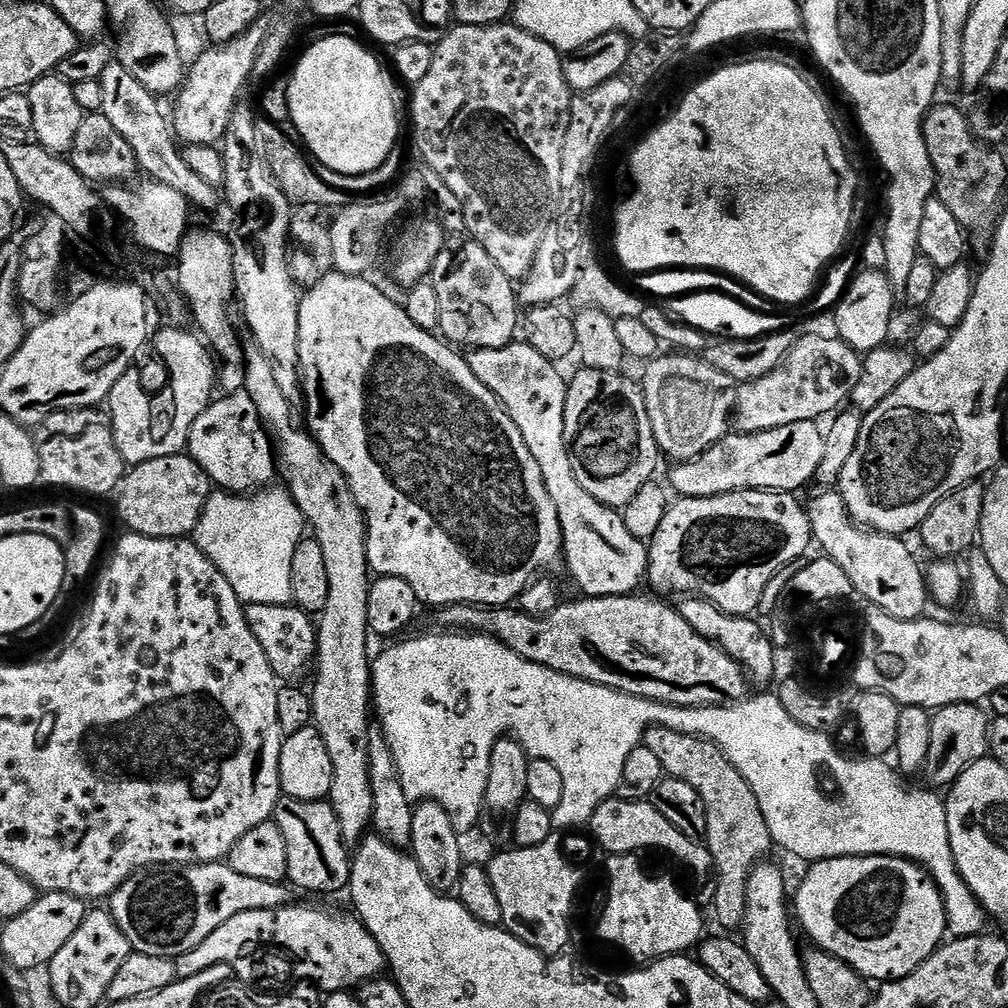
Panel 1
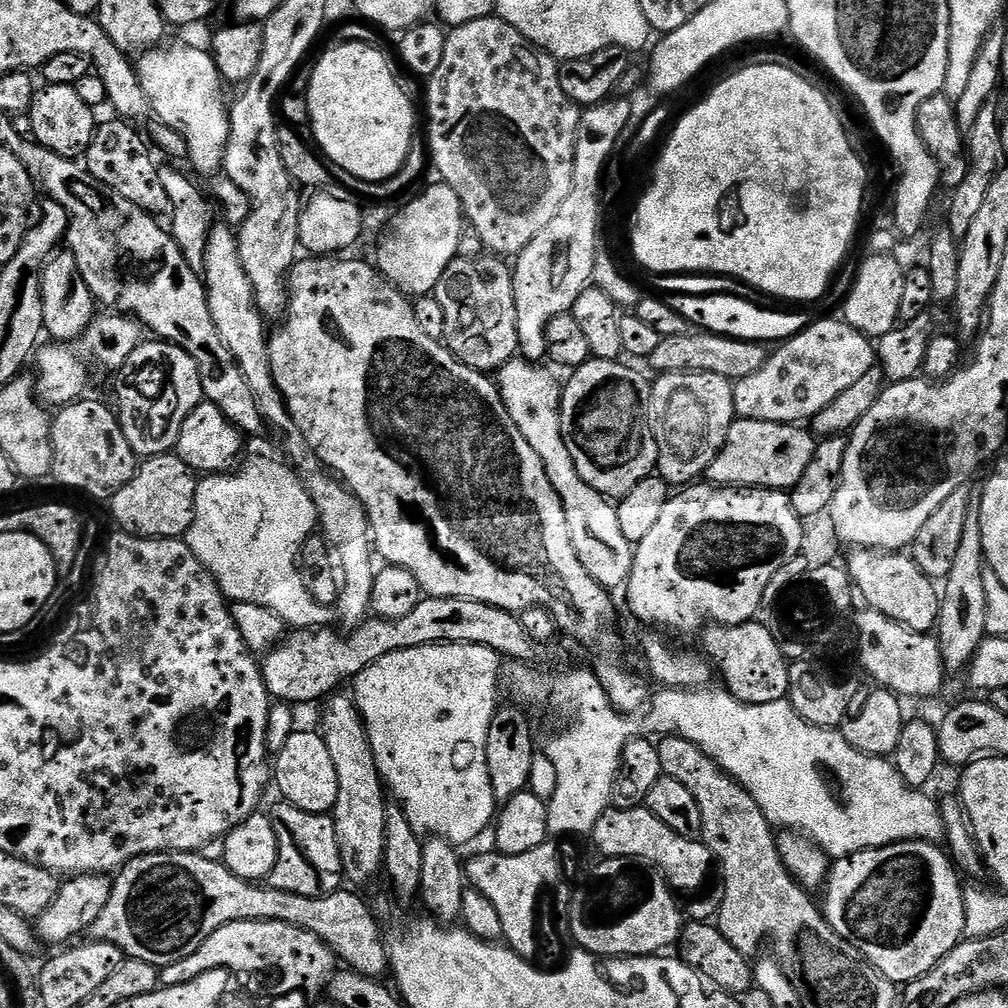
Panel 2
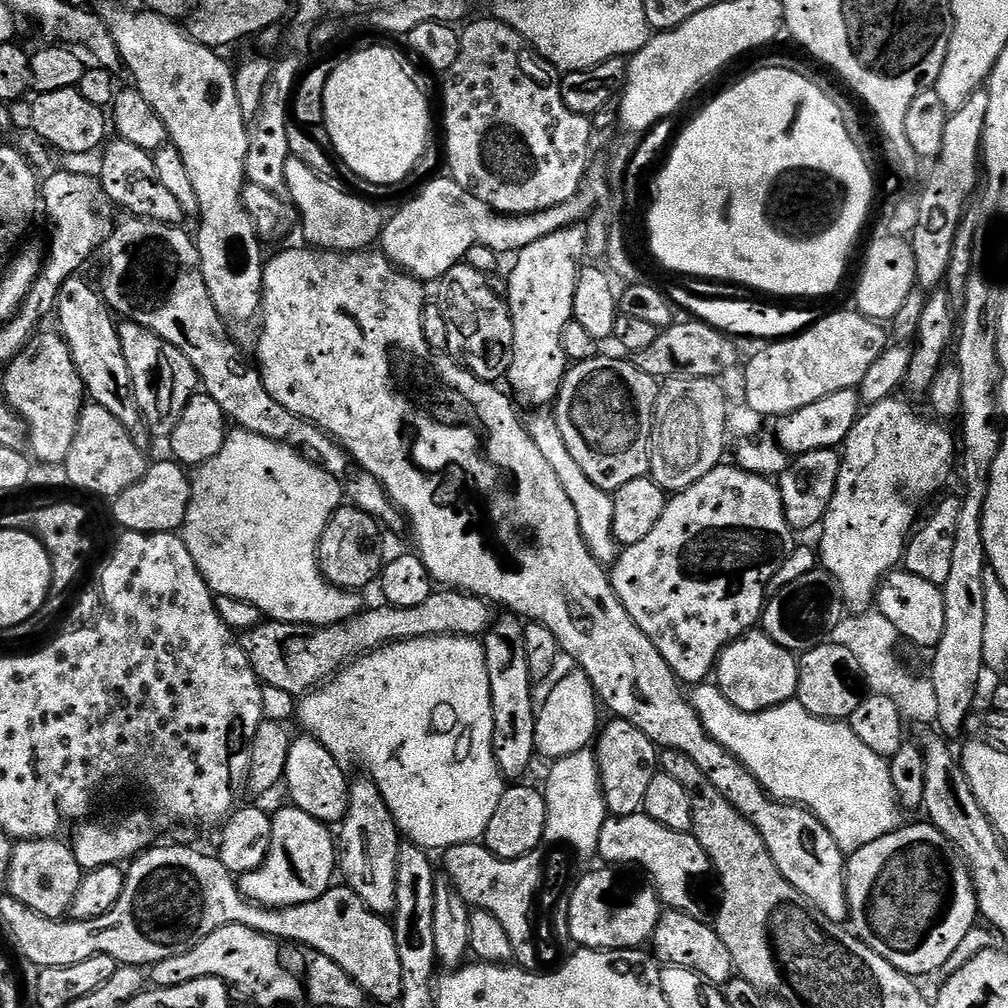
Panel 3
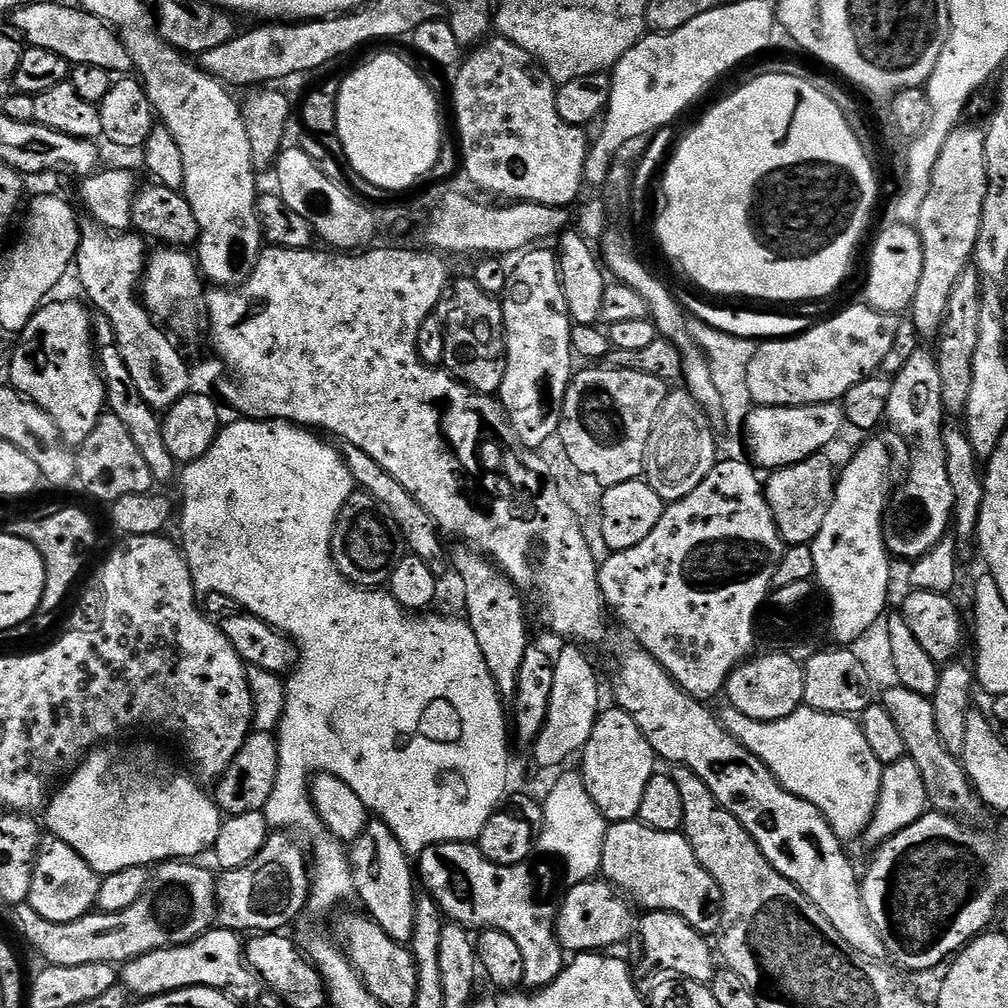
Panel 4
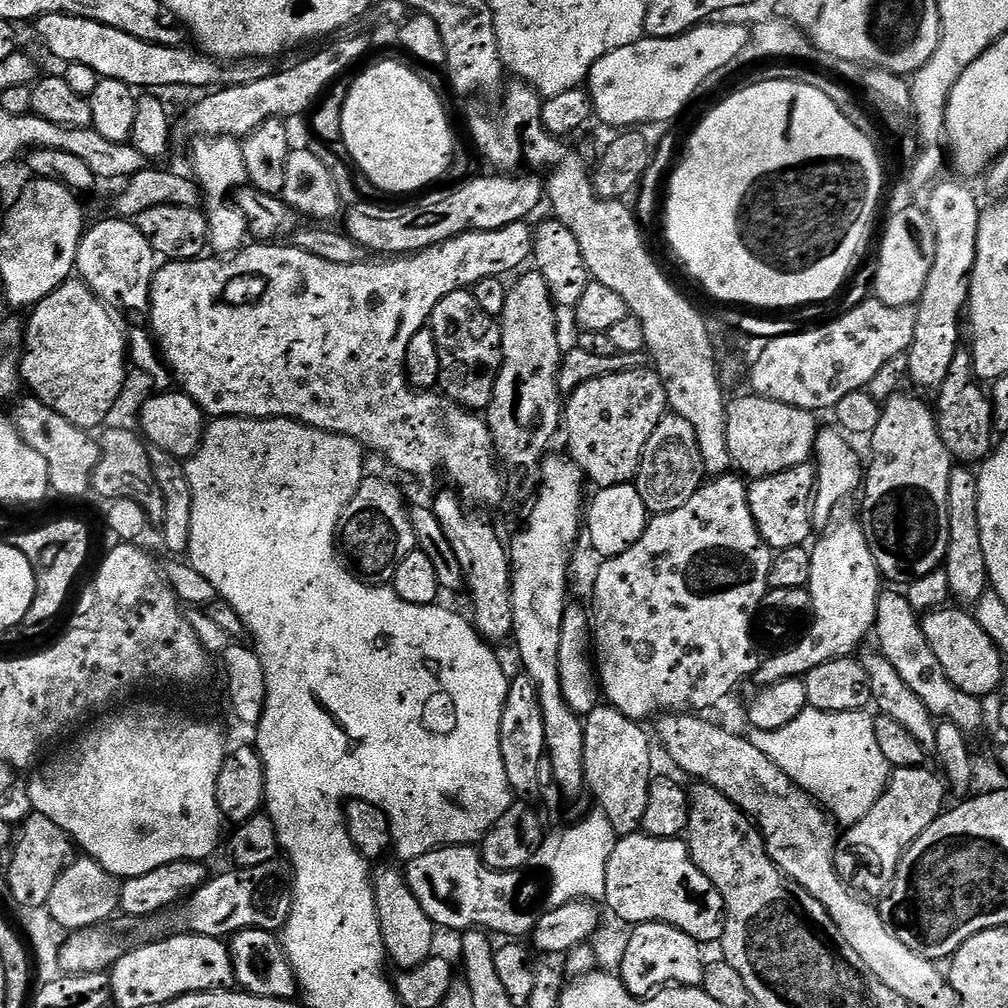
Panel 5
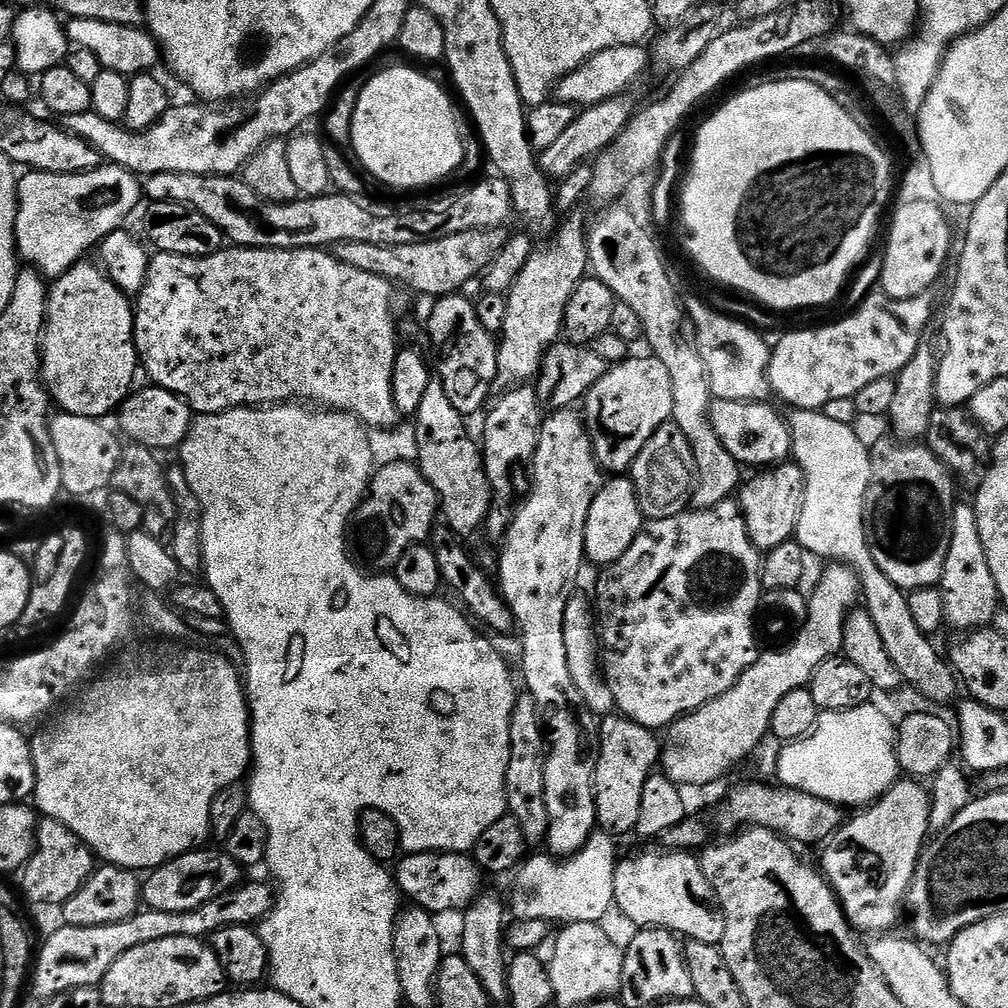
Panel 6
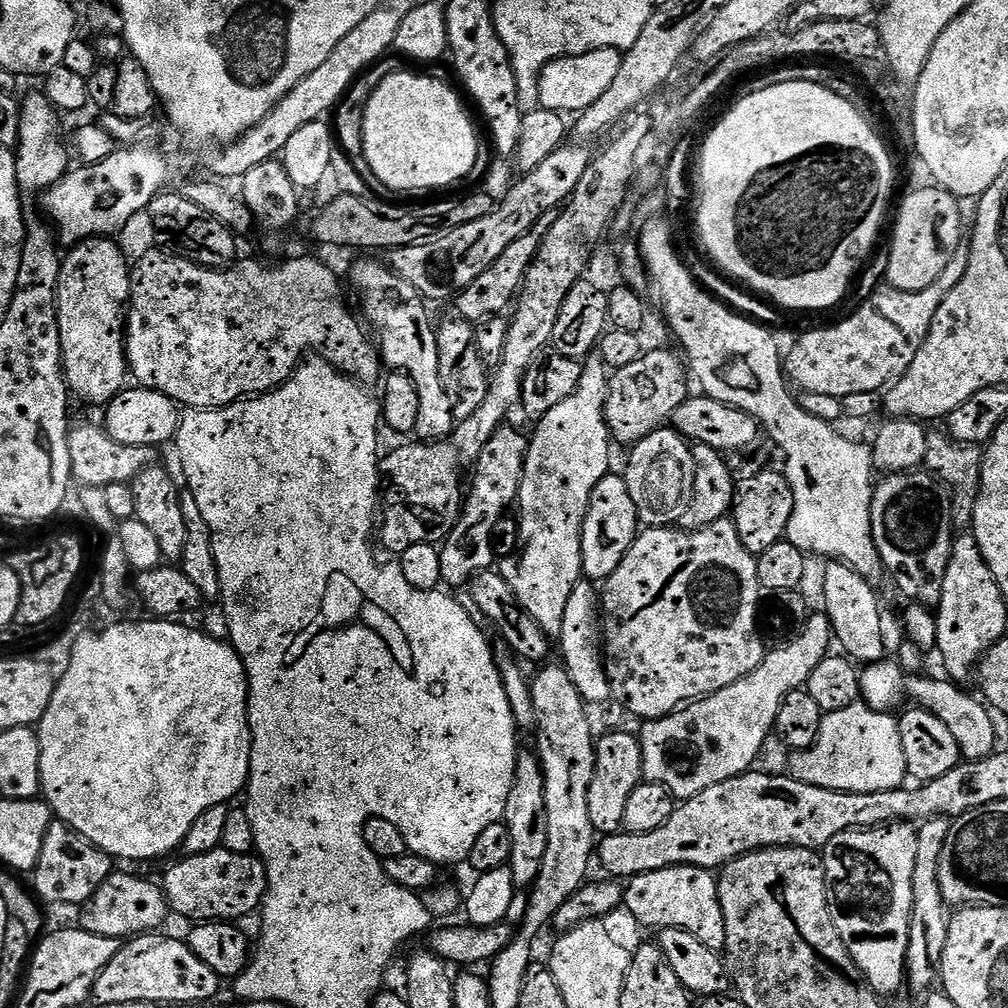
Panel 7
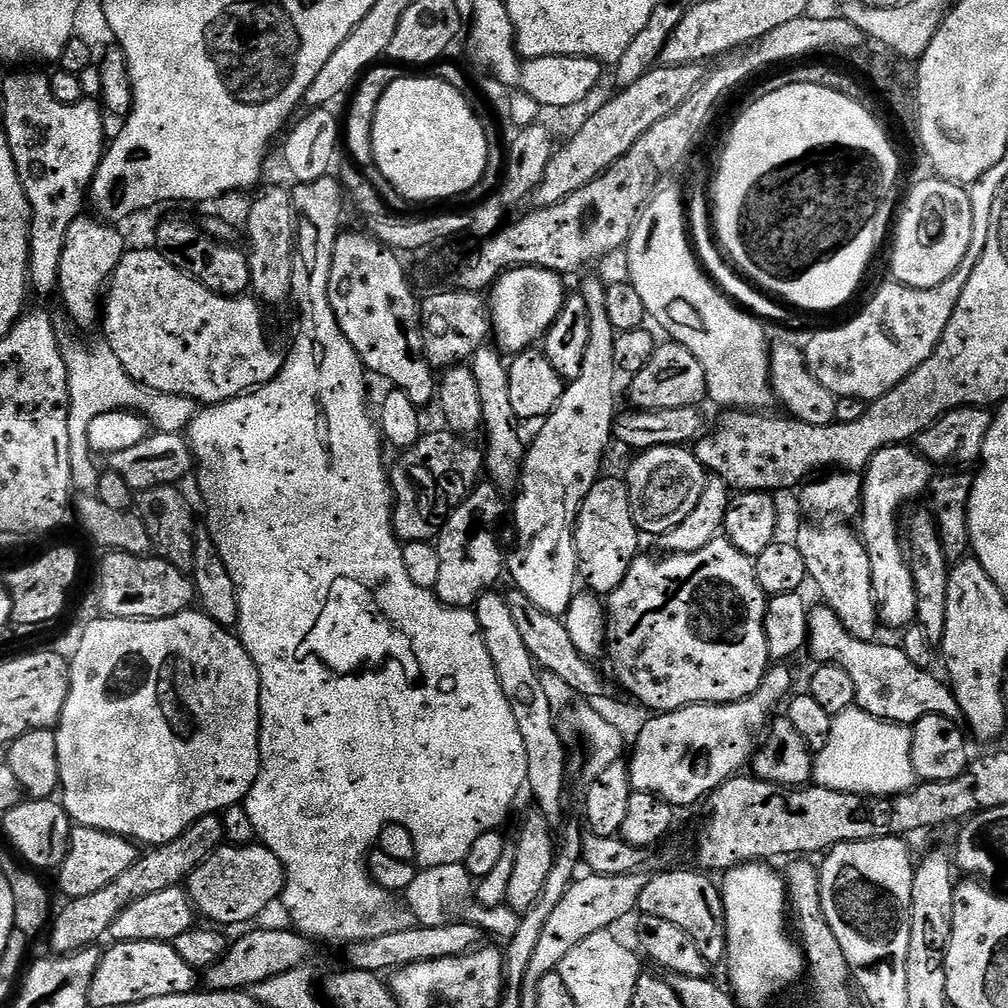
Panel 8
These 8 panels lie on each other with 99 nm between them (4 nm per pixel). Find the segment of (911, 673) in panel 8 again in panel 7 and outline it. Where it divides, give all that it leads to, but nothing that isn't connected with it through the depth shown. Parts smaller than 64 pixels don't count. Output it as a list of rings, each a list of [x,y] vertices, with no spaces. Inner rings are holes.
[[[885,658],[879,660],[877,664],[863,665],[860,672],[860,695],[863,703],[876,712],[892,712],[903,702],[904,691],[908,691],[916,699],[913,701],[919,707],[927,708],[929,712],[942,718],[942,722],[946,722],[950,734],[954,734],[954,738],[958,742],[960,754],[964,760],[981,760],[991,756],[998,748],[996,724],[992,721],[993,713],[975,695],[972,697],[970,693],[963,692],[960,689],[963,687],[959,683],[948,678],[943,679],[927,680],[924,674],[907,676],[895,659]]]

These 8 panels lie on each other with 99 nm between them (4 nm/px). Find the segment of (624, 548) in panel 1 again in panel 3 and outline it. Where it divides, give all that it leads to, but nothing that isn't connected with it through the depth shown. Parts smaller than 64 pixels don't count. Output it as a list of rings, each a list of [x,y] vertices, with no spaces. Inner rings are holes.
[[[540,410],[531,421],[527,421],[526,427],[530,438],[534,438],[534,446],[542,453],[542,458],[550,462],[554,474],[558,474],[558,482],[562,482],[562,490],[566,490],[566,498],[574,502],[574,514],[578,514],[578,526],[590,554],[600,564],[608,566],[615,561],[618,555],[618,545],[614,538],[614,499],[609,493],[603,492],[590,478],[586,478],[582,466],[574,462],[566,442],[562,439],[562,430],[558,430],[558,422],[555,415],[548,410]]]

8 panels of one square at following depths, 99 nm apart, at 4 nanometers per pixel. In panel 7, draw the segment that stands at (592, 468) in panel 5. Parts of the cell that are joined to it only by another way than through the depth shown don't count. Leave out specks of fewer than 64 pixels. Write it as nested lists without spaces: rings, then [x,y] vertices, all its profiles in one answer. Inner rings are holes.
[[[645,351],[638,358],[638,362],[630,362],[630,366],[611,373],[604,417],[615,443],[617,440],[620,444],[631,446],[644,440],[657,428],[667,425],[674,410],[678,410],[678,406],[682,406],[682,402],[688,399],[690,372],[685,361],[677,356],[672,352]]]

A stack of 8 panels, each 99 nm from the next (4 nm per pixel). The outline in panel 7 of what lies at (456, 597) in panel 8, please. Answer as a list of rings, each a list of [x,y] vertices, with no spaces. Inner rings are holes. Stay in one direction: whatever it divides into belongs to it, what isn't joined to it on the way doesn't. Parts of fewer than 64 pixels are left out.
[[[501,426],[478,454],[472,476],[472,489],[467,489],[462,511],[452,532],[442,541],[442,581],[449,589],[471,584],[480,572],[489,571],[492,564],[492,531],[500,524],[504,508],[517,503],[520,483],[526,466],[529,437],[516,428]]]

